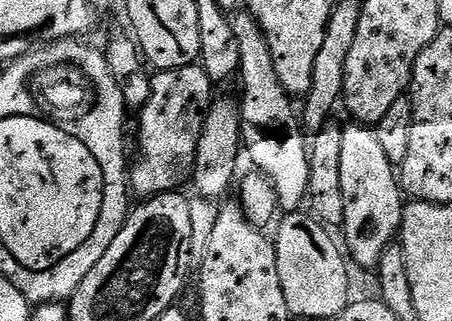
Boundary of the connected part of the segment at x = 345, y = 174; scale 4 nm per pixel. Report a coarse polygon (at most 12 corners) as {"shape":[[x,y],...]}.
{"shape":[[374,127],[341,138],[341,225],[374,269],[403,227],[405,193]]}

